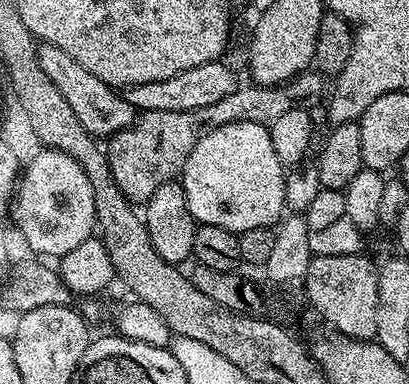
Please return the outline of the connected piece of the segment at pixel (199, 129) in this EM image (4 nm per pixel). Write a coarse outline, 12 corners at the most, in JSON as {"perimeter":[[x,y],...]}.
{"perimeter":[[321,73],[255,82],[202,110],[140,112],[107,141],[133,205],[183,173],[190,150],[230,122],[265,126],[323,97]]}

